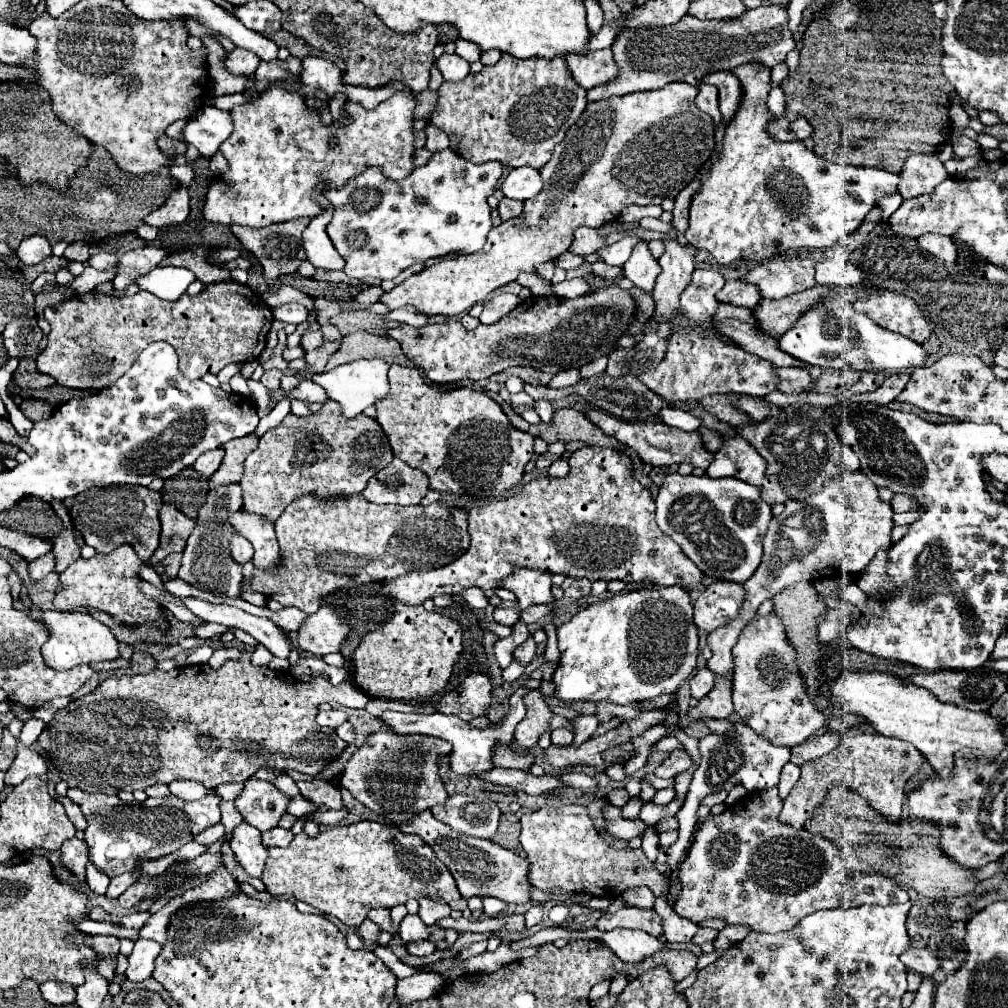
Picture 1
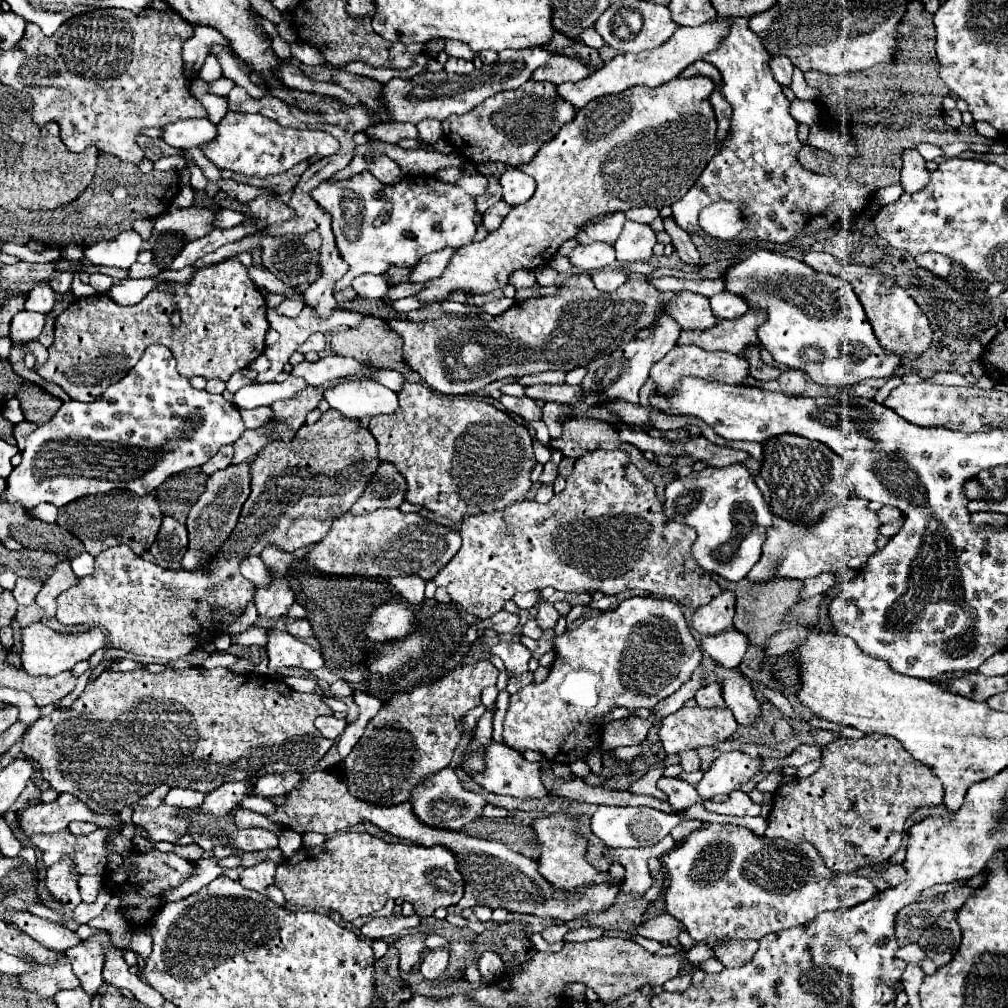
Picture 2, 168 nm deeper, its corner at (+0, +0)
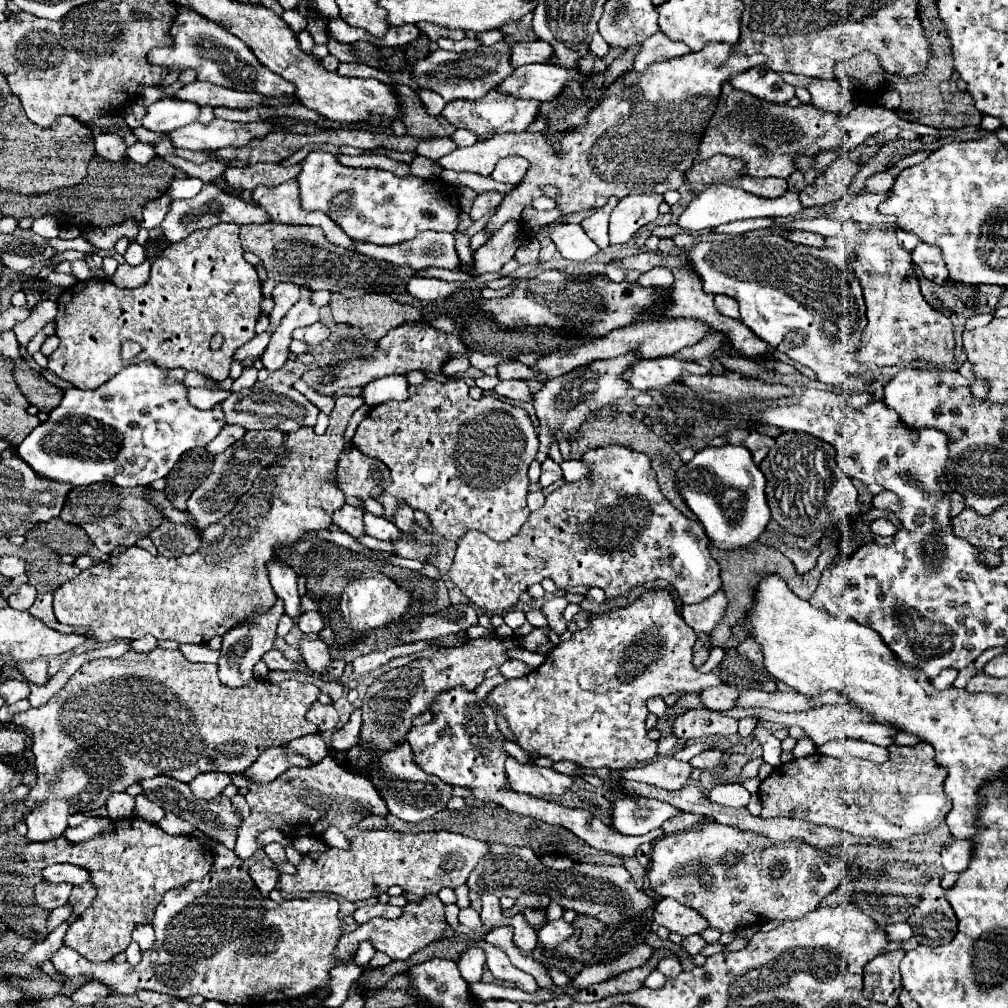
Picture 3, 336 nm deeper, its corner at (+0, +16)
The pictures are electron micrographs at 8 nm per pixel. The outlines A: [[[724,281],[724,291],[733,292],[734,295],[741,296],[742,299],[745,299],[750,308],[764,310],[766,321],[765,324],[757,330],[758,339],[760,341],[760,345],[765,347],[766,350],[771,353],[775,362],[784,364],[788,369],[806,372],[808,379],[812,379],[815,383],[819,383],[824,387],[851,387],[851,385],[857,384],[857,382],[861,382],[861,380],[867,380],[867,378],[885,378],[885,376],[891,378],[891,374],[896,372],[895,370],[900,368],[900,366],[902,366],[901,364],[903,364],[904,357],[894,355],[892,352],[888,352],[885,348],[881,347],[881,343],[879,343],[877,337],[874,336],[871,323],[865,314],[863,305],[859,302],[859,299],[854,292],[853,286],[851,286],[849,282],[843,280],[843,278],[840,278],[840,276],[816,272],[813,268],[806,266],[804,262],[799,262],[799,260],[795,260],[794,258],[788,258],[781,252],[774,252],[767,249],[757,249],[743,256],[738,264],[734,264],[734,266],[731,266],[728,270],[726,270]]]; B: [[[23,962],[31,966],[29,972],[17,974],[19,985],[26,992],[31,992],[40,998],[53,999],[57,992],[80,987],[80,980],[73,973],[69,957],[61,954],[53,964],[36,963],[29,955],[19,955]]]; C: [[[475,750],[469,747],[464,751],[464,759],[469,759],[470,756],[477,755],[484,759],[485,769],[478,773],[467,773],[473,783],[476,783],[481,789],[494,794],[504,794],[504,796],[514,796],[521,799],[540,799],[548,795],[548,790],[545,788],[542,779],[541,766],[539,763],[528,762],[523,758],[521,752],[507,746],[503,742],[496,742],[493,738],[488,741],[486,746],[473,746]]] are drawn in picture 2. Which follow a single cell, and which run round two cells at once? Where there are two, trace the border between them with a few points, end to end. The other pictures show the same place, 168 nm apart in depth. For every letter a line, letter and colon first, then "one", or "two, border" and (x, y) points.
A: one
B: one
C: one

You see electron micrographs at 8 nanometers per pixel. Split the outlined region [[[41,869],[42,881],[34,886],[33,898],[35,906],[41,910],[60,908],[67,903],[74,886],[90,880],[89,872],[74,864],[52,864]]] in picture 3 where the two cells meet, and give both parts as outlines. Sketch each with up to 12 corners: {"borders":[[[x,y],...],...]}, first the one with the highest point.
{"borders":[[[74,864],[41,869],[41,880],[74,887],[90,880],[89,872]],[[72,884],[34,886],[33,902],[52,911],[67,903]]]}

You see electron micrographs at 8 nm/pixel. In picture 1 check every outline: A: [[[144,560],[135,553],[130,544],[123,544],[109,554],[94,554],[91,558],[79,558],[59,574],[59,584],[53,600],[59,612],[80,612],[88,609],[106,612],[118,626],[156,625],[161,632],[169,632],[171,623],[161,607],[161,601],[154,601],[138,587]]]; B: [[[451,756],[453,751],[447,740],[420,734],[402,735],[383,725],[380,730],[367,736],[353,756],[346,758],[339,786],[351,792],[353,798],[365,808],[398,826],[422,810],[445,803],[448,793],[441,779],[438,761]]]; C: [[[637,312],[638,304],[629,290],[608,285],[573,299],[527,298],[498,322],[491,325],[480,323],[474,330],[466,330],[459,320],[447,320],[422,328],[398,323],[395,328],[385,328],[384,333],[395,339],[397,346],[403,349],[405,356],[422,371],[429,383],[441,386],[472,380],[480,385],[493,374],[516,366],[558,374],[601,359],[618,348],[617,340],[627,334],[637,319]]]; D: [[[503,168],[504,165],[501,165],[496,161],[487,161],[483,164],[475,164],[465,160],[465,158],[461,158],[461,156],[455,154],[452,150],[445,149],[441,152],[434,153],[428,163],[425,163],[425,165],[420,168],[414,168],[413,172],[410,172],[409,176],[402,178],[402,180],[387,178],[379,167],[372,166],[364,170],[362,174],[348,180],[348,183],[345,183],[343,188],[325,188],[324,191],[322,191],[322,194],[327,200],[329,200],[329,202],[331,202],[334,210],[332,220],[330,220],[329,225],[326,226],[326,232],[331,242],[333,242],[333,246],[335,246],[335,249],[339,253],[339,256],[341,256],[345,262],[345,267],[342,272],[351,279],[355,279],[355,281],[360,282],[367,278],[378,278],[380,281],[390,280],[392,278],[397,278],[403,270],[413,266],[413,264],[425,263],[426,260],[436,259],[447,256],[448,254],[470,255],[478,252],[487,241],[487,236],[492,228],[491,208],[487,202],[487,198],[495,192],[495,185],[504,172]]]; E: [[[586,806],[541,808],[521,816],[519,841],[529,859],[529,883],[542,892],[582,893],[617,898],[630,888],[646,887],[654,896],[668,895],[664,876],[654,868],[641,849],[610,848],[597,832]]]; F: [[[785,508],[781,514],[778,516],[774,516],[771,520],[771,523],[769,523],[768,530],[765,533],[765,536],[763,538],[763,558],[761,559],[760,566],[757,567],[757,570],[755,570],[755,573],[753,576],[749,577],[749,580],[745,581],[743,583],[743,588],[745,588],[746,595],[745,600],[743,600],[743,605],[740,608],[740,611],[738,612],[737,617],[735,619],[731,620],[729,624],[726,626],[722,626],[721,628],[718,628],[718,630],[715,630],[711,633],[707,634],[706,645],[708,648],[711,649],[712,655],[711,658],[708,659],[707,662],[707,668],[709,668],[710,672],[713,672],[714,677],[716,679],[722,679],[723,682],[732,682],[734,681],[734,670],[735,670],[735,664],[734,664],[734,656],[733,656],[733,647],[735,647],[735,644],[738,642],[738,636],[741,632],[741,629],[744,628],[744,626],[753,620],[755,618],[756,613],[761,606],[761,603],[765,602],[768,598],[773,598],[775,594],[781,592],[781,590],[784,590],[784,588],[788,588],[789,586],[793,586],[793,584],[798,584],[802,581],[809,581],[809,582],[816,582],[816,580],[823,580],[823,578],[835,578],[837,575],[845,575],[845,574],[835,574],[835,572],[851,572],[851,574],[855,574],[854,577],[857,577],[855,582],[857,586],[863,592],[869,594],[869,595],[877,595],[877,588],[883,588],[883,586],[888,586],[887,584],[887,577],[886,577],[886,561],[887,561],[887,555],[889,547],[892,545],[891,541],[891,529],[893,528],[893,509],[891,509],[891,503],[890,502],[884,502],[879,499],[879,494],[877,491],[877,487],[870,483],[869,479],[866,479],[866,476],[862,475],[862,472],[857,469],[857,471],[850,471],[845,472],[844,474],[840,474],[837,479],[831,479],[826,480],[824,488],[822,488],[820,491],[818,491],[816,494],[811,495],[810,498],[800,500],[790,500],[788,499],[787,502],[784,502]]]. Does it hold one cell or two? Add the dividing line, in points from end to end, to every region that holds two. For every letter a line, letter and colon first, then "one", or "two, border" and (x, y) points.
A: one
B: one
C: one
D: one
E: one
F: two, border (887, 550), (880, 550), (858, 576)

